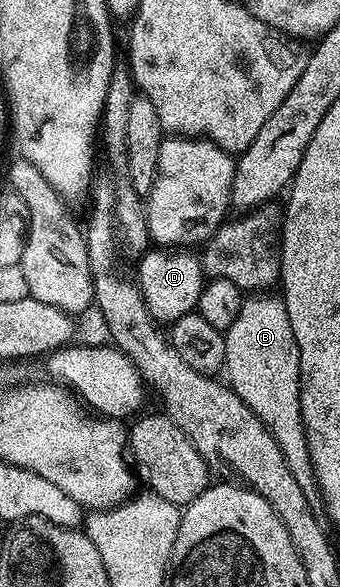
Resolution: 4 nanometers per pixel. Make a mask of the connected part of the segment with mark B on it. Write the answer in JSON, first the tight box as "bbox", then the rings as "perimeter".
{"bbox":[224,293,323,508],"perimeter":[[[251,293],[244,298],[241,313],[233,325],[224,334],[225,341],[225,376],[232,391],[257,413],[257,417],[269,429],[273,441],[277,441],[277,449],[281,449],[281,457],[285,457],[285,465],[289,465],[289,473],[297,480],[297,485],[305,493],[305,501],[318,508],[323,502],[323,493],[319,488],[318,477],[315,475],[313,461],[307,444],[307,430],[303,424],[301,411],[301,389],[299,374],[301,373],[301,357],[297,349],[297,337],[293,337],[293,325],[289,325],[289,313],[285,309],[282,298],[275,293]]]}

